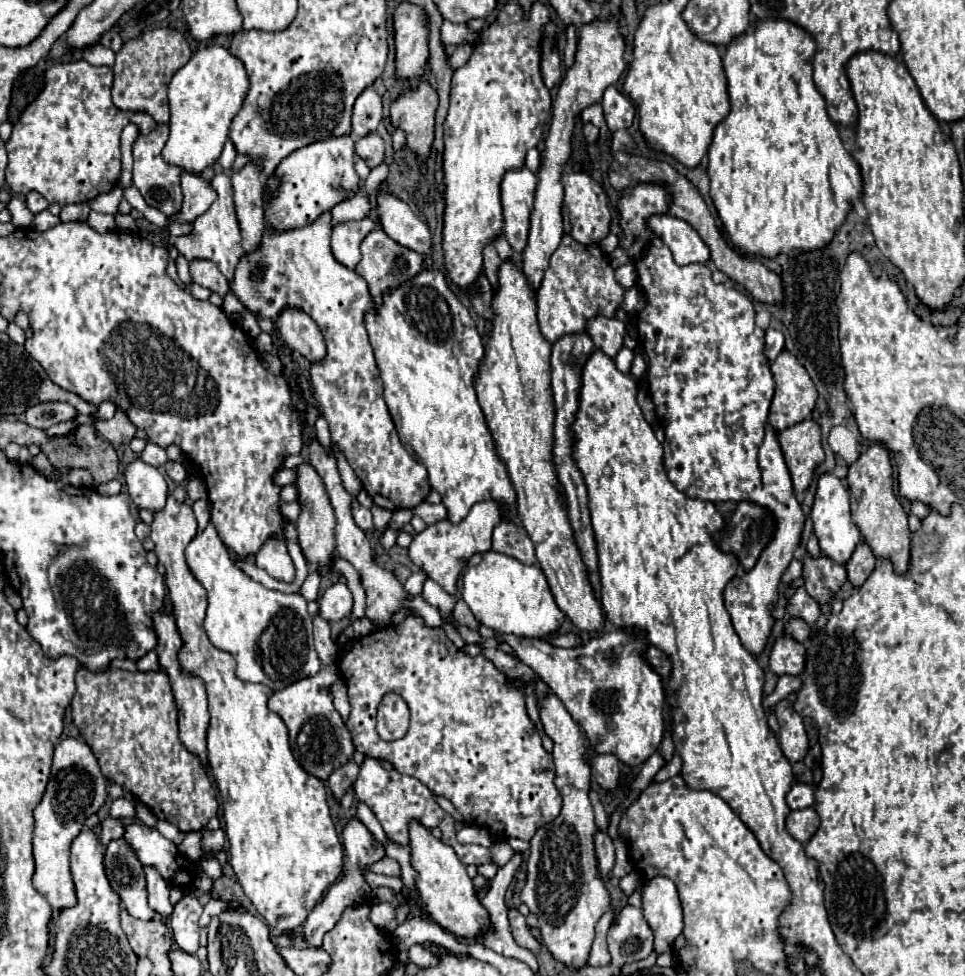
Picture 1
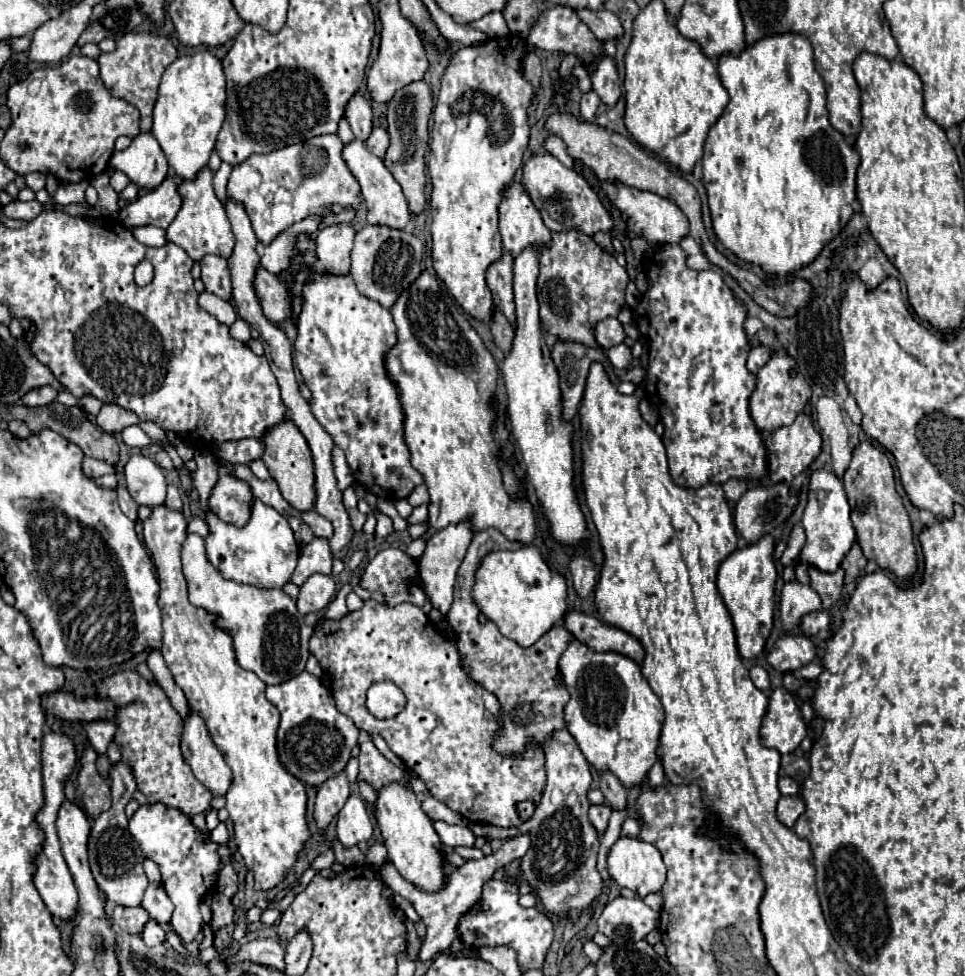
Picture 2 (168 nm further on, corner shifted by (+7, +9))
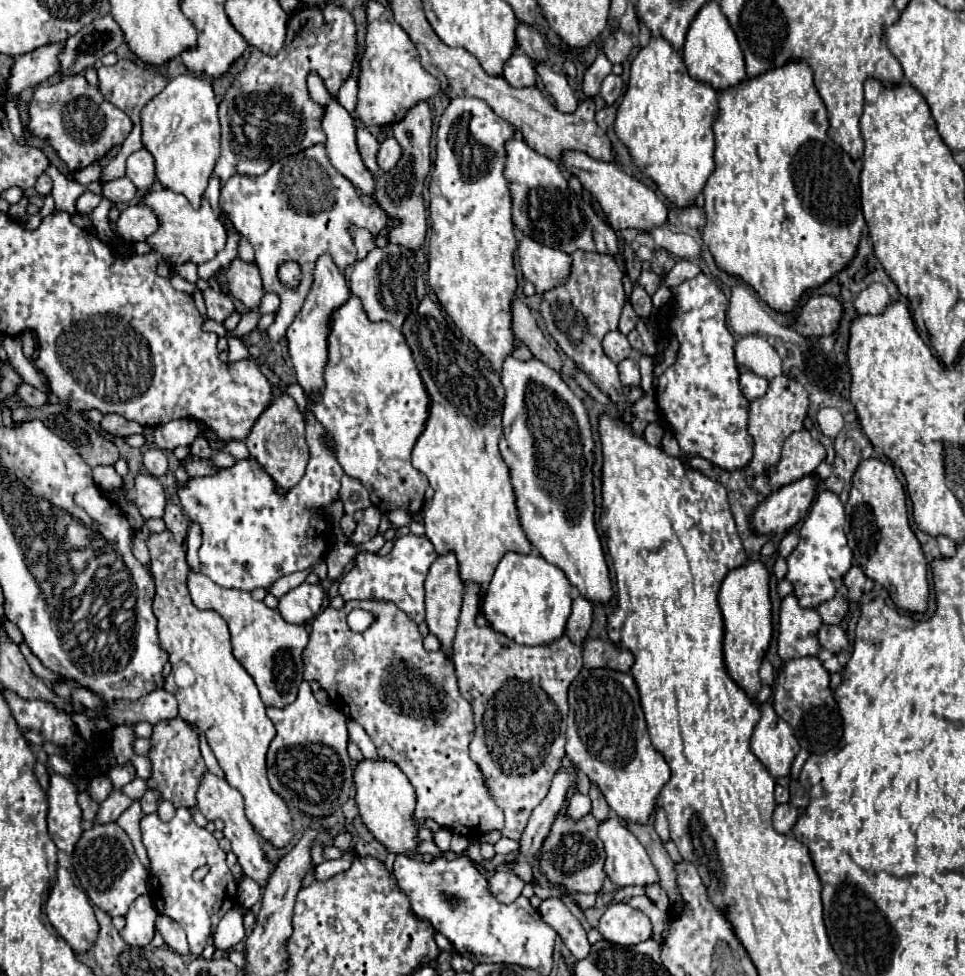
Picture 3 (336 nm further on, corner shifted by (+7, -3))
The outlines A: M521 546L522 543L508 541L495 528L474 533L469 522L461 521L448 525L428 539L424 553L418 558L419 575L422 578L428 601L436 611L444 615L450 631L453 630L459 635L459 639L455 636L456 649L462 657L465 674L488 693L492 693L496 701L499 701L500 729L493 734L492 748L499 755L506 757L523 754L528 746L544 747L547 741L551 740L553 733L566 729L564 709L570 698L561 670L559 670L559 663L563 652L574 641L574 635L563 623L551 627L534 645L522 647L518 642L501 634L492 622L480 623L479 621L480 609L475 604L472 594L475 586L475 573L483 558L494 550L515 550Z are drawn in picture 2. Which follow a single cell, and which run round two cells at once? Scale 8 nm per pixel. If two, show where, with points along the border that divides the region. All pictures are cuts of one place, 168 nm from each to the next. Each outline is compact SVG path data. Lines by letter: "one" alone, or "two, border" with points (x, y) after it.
A: two, border (474, 533), (456, 571), (452, 603), (448, 613), (444, 616)

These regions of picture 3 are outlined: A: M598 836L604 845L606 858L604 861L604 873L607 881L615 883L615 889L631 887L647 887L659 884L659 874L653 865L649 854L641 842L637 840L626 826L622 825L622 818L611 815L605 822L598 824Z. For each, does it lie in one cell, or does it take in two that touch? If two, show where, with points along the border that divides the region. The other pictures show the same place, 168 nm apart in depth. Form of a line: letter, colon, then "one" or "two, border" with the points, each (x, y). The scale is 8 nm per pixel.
A: one

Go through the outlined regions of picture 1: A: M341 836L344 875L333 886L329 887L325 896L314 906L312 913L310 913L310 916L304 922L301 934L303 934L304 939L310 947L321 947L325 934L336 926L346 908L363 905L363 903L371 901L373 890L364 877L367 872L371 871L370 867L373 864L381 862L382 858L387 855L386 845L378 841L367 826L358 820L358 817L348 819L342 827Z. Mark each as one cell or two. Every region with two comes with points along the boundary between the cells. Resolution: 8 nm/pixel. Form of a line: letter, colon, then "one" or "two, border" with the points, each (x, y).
A: one

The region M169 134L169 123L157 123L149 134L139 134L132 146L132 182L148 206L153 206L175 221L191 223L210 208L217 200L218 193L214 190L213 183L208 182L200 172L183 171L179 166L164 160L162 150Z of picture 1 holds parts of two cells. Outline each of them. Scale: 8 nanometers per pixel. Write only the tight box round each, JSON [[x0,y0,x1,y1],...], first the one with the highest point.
[[132,123,183,218],[172,171,218,222]]

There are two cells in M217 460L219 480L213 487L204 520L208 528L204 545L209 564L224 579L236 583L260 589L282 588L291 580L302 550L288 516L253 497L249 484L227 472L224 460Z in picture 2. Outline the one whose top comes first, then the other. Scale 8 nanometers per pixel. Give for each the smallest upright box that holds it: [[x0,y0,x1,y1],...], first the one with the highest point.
[[208,460,254,526],[204,497,302,589]]

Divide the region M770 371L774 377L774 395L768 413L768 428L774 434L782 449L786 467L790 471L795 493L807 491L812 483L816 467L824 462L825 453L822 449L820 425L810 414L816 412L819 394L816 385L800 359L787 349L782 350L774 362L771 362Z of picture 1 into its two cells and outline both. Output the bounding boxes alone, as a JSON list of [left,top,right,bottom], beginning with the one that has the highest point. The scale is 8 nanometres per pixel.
[[768,349,819,434],[775,417,825,493]]

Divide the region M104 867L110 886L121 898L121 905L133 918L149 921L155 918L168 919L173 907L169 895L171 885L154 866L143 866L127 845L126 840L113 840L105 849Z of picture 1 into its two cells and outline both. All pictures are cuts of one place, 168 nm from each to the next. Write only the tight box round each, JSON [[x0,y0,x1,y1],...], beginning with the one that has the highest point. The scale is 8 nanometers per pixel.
[[104,840,158,921],[143,866,173,919]]

